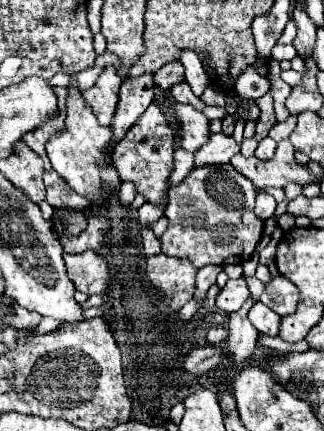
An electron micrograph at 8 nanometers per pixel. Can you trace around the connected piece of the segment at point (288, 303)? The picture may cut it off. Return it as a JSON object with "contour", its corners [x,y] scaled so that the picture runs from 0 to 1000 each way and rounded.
{"contour":[[[855,640],[824,654],[824,668],[799,687],[799,696],[861,733],[880,733],[892,724],[910,724],[910,710],[923,701],[923,677],[910,677],[910,664],[892,650]]]}

